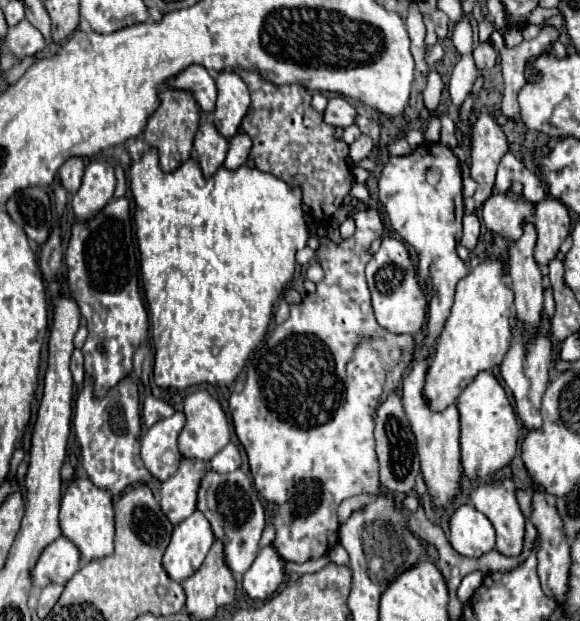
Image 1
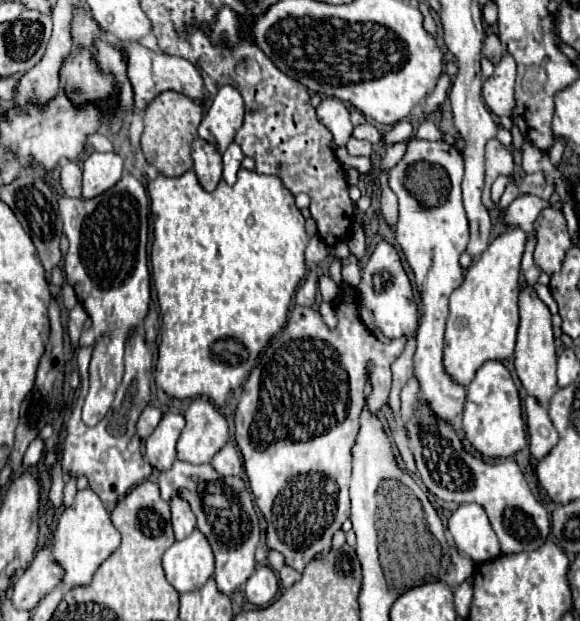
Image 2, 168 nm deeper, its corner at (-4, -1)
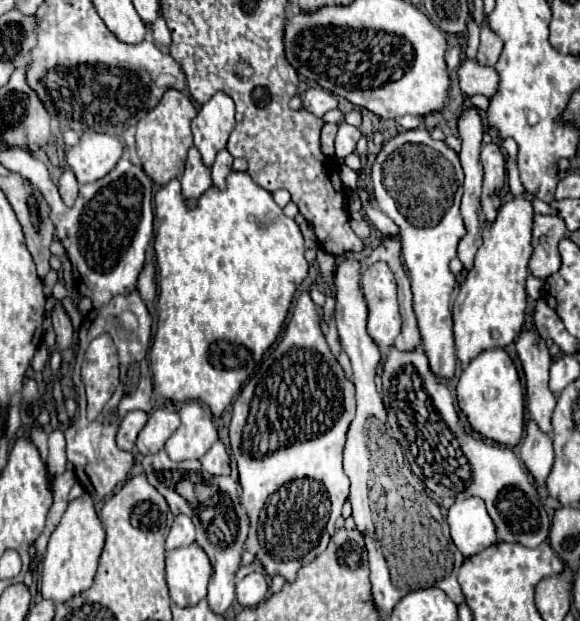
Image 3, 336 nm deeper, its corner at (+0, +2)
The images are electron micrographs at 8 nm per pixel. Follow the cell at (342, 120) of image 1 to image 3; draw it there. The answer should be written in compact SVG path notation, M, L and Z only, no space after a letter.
M307 88L305 96L303 96L303 106L305 110L309 110L315 116L323 116L327 110L337 108L337 98L321 88Z

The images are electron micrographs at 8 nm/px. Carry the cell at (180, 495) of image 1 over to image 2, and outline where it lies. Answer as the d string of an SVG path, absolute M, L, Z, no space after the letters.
M173 495L169 505L171 505L171 515L173 515L171 523L175 529L175 539L183 539L195 527L195 515L181 495Z

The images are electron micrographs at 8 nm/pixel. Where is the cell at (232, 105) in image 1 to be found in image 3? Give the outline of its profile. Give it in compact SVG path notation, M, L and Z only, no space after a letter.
M223 92L215 94L201 106L191 123L193 144L201 152L203 164L209 168L219 150L225 148L231 130L235 128L235 104Z

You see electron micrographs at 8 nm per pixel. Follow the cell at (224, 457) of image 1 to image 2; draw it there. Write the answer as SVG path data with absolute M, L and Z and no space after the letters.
M225 445L211 461L211 465L215 467L215 471L221 475L221 477L227 477L227 475L239 475L241 469L243 469L243 461L237 453L237 449L233 445Z

